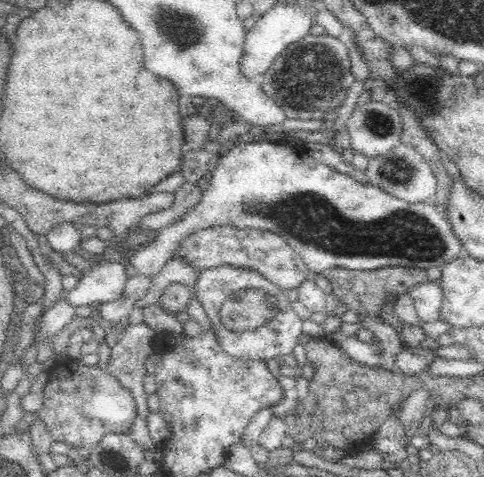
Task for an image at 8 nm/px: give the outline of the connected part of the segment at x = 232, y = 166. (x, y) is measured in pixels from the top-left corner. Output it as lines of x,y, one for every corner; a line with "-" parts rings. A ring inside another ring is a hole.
246,138
245,142
235,144
228,152
219,156
216,168
210,176
210,184
203,192
201,202
193,210
189,210
183,220
160,228
153,242
134,250
129,263
137,268
138,272
126,280
123,294
115,300
101,304
101,320
114,324
117,334
129,325
129,314
136,307
135,304
141,299
147,299
151,278
171,260
171,253
183,242
183,236
189,236
191,232
203,230
202,228
208,226
233,225
281,235
303,259
308,270
317,275
331,268
371,271
387,266
407,266
428,269
433,266
440,267
463,255
461,243
446,223
444,213
439,212
433,204
405,201
378,186
359,183
349,174
342,174
309,156
301,145

